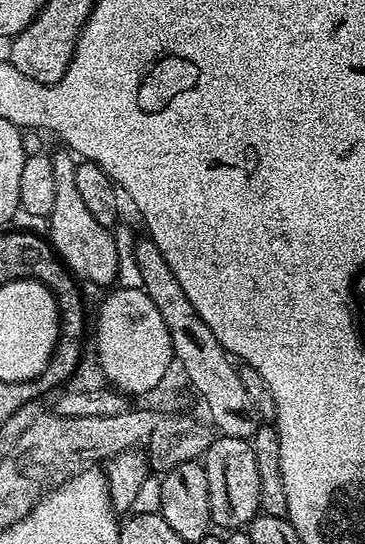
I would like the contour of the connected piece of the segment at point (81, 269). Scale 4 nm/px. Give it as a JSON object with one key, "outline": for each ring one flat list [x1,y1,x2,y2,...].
{"outline":[[62,148,52,157,52,169,56,180,56,197,48,219,50,234,48,241,54,247,55,254,83,283,95,282,98,286,109,287,118,276,118,249,111,227,100,224,88,212,79,190,76,188,76,168,78,162,69,149]]}

